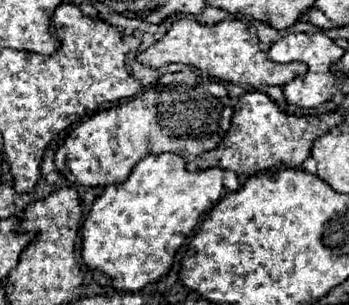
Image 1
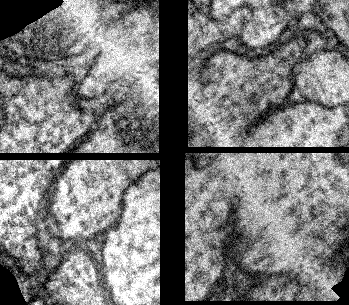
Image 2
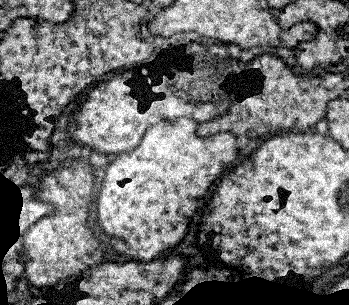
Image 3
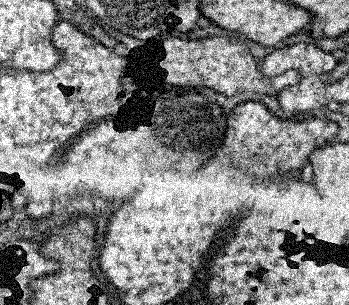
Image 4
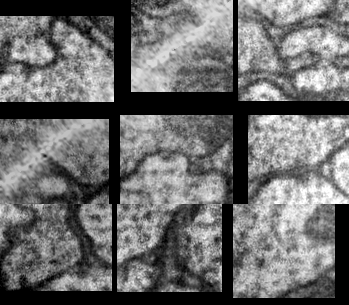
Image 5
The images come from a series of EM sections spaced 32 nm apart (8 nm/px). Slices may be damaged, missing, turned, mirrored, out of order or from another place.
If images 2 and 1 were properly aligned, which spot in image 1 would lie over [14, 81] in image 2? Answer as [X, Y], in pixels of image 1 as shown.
[86, 20]

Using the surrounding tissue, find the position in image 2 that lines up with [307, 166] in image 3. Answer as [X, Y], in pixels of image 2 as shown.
[300, 136]

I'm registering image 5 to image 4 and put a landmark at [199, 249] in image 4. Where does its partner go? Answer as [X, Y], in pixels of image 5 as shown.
[167, 210]

